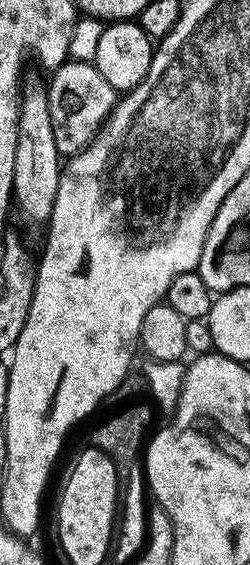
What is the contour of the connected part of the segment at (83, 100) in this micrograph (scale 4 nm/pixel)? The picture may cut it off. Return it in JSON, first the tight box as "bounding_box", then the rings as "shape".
{"bounding_box":[47,62,119,158],"shape":[[[70,62],[63,65],[62,68],[56,69],[52,76],[53,81],[50,79],[47,87],[51,122],[55,126],[55,142],[59,146],[62,157],[72,158],[81,152],[86,152],[97,141],[97,135],[117,109],[119,93],[111,86],[111,82],[107,82],[107,78],[103,78],[103,74],[99,74],[96,63]]]}

